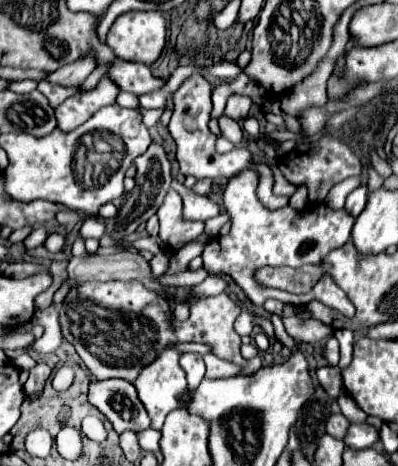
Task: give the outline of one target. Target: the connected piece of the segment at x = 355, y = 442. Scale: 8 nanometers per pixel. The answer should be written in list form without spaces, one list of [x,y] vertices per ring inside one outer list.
[[[367,423],[349,425],[349,431],[343,439],[345,447],[349,447],[349,449],[367,449],[367,447],[373,447],[377,441],[379,441],[377,429]]]

